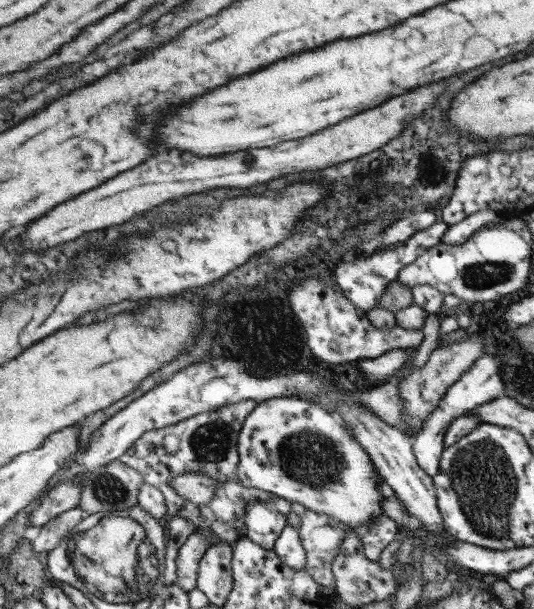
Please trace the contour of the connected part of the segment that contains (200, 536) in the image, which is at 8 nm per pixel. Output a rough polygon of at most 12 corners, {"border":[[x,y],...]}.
{"border":[[200,528],[180,547],[179,581],[187,593],[197,588],[204,553],[214,543]]}

